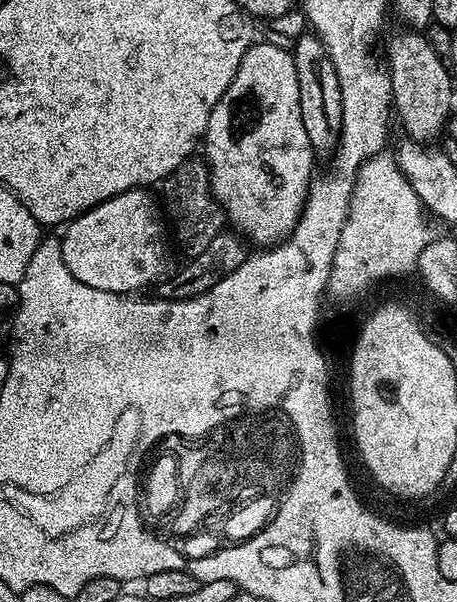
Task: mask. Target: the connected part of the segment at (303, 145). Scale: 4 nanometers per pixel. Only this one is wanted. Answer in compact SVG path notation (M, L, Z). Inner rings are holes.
M261 41L250 44L240 61L240 69L236 69L236 77L232 77L232 85L228 85L224 97L216 101L212 117L208 117L205 147L208 186L214 200L222 208L225 222L251 244L277 245L289 239L306 207L312 176L315 174L316 153L310 147L308 133L304 133L304 121L300 118L300 85L296 81L296 65L293 54L287 48L285 51L274 43Z

